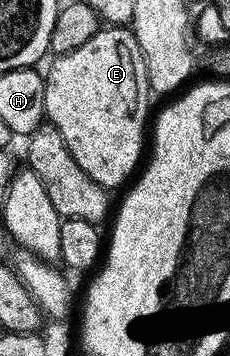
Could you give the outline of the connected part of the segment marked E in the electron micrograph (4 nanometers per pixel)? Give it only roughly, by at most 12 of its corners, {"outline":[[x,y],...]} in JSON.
{"outline":[[127,26],[55,56],[43,110],[114,190],[144,159],[147,63]]}

